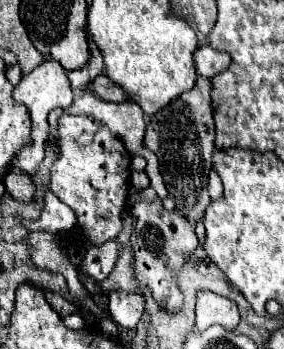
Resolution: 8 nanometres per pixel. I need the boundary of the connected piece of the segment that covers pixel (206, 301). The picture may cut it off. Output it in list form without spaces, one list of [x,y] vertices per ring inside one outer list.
[[[199,292],[197,298],[197,330],[205,332],[209,326],[219,324],[225,330],[235,330],[239,324],[237,304],[213,292]]]

